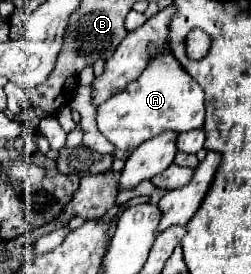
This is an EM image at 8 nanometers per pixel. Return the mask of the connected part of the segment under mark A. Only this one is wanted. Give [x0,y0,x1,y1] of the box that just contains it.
[96,55,204,151]

